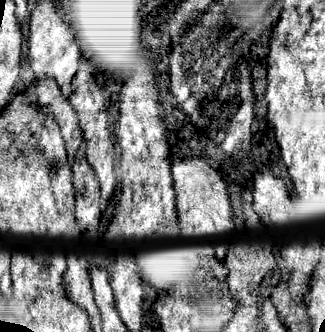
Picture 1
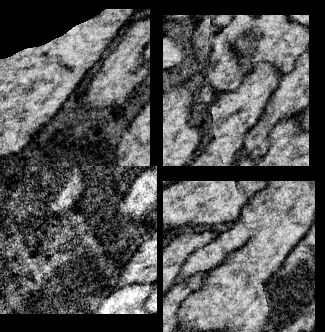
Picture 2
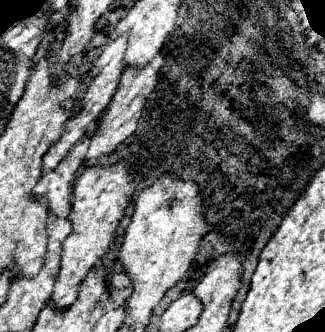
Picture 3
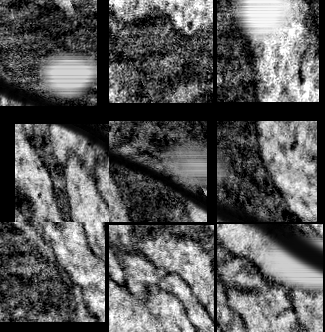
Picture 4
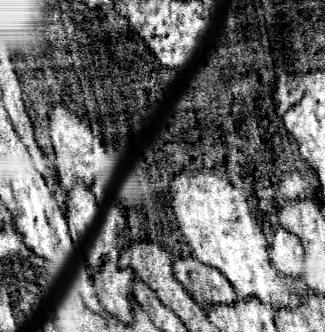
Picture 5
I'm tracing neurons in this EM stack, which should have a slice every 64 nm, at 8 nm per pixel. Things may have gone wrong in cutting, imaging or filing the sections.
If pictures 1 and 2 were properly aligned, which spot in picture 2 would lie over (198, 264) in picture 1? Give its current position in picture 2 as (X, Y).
(224, 66)

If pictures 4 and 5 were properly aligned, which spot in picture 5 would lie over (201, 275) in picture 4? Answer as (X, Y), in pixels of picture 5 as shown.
(165, 270)

